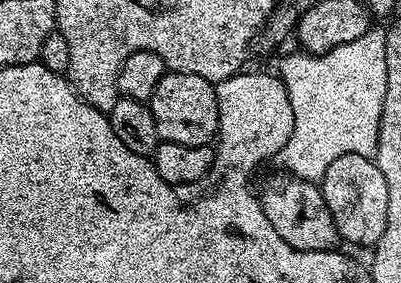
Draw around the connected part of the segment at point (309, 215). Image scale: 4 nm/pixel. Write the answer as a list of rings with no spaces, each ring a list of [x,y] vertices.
[[[286,173],[279,175],[269,180],[267,188],[261,191],[261,202],[265,217],[269,217],[269,225],[273,225],[273,229],[277,229],[281,241],[285,241],[295,251],[336,250],[340,246],[341,236],[333,221],[333,213],[329,213],[329,209],[325,205],[322,190],[314,182],[297,179]]]

